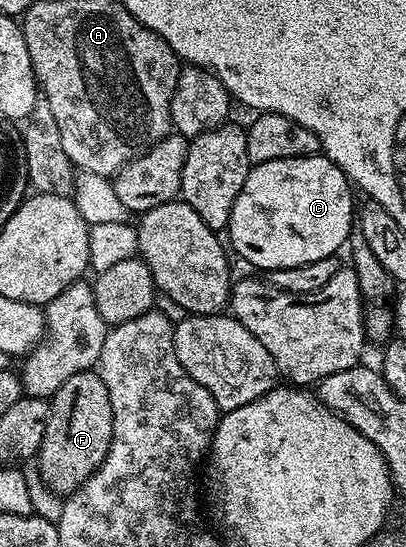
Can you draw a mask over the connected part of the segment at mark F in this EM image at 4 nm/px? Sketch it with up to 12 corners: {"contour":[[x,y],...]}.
{"contour":[[93,370],[49,400],[35,457],[68,497],[105,461],[113,411]]}

